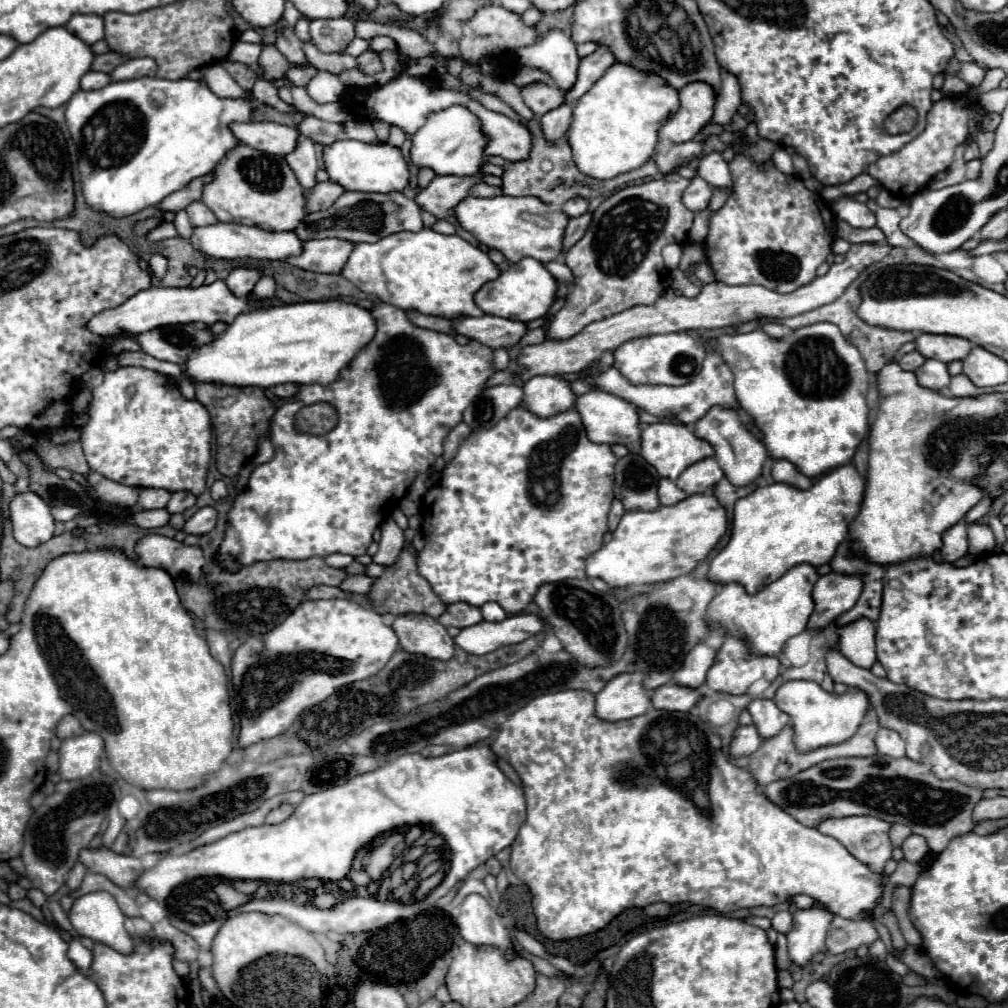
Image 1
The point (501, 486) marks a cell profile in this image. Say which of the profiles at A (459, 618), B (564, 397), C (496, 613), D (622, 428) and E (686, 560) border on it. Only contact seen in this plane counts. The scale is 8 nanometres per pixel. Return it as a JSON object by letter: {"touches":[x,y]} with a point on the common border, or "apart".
{"A":{"touches":[464,601]},"B":{"touches":[545,416]},"C":{"touches":[497,603]},"D":{"touches":[586,431]},"E":{"touches":[588,557]}}

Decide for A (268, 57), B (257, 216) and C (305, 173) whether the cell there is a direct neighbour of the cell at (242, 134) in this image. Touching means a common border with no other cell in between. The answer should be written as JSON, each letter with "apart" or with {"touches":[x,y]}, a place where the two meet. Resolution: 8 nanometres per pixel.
{"A":"apart","B":{"touches":[261,150]},"C":{"touches":[295,148]}}

